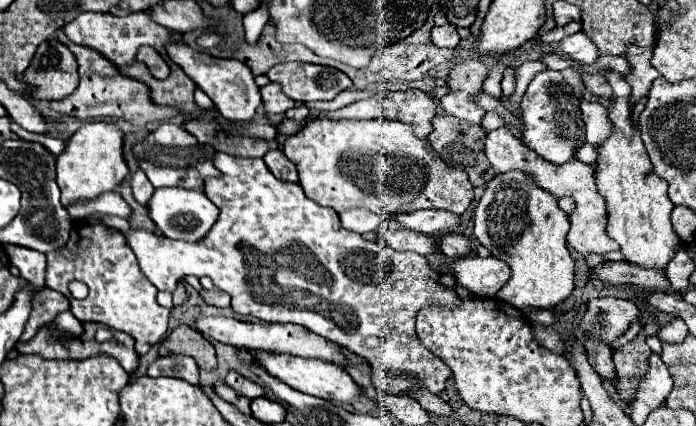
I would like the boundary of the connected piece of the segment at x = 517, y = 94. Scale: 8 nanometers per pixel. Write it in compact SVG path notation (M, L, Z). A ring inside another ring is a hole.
M525 61L525 63L521 63L521 65L517 67L517 73L515 73L515 79L517 79L515 91L513 91L513 95L509 98L509 105L511 105L511 113L513 113L513 115L515 115L515 111L517 111L517 107L520 105L529 81L535 77L535 73L539 73L539 71L543 71L543 69L545 69L543 61Z

